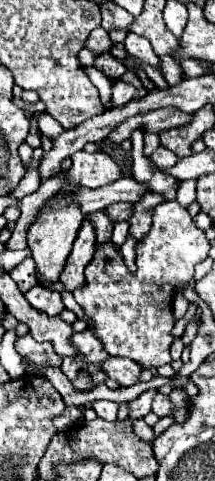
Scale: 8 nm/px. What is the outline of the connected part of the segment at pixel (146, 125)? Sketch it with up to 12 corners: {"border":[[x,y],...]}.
{"border":[[180,109],[134,115],[110,133],[112,143],[130,139],[132,131],[160,133],[190,123]]}

